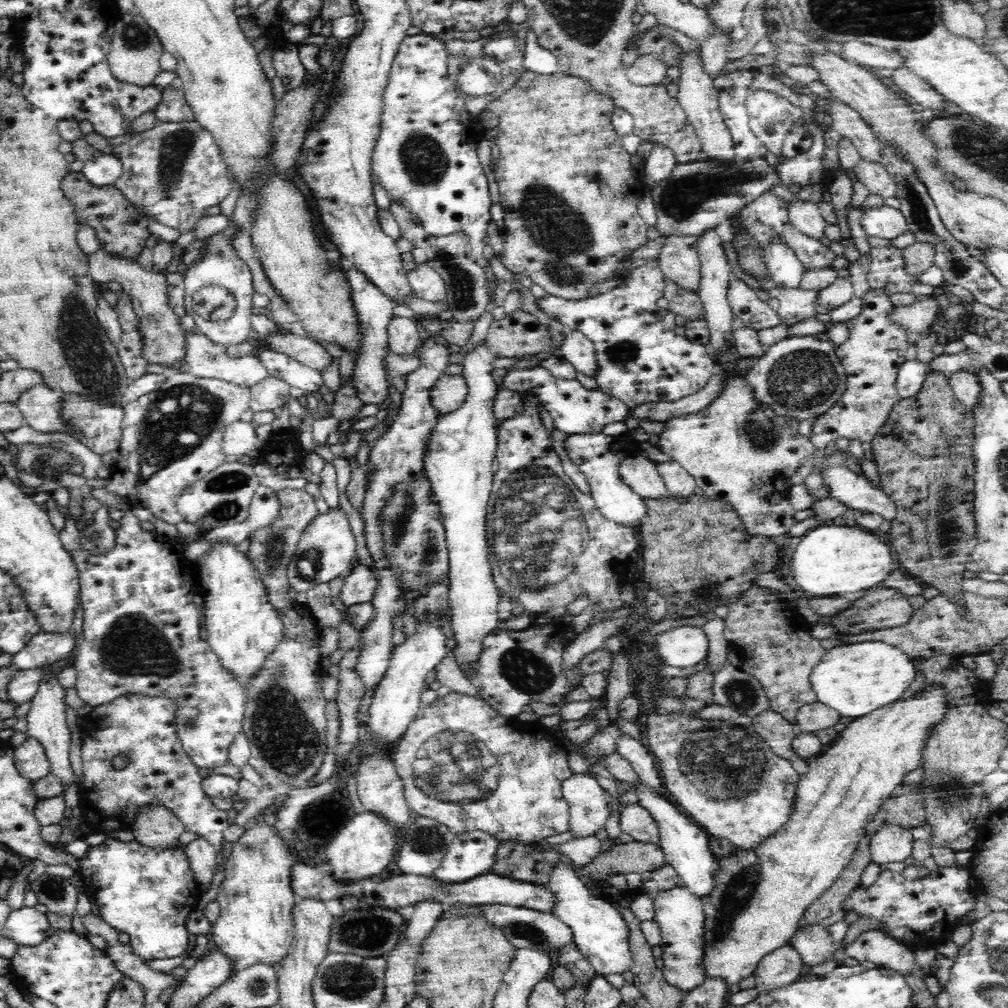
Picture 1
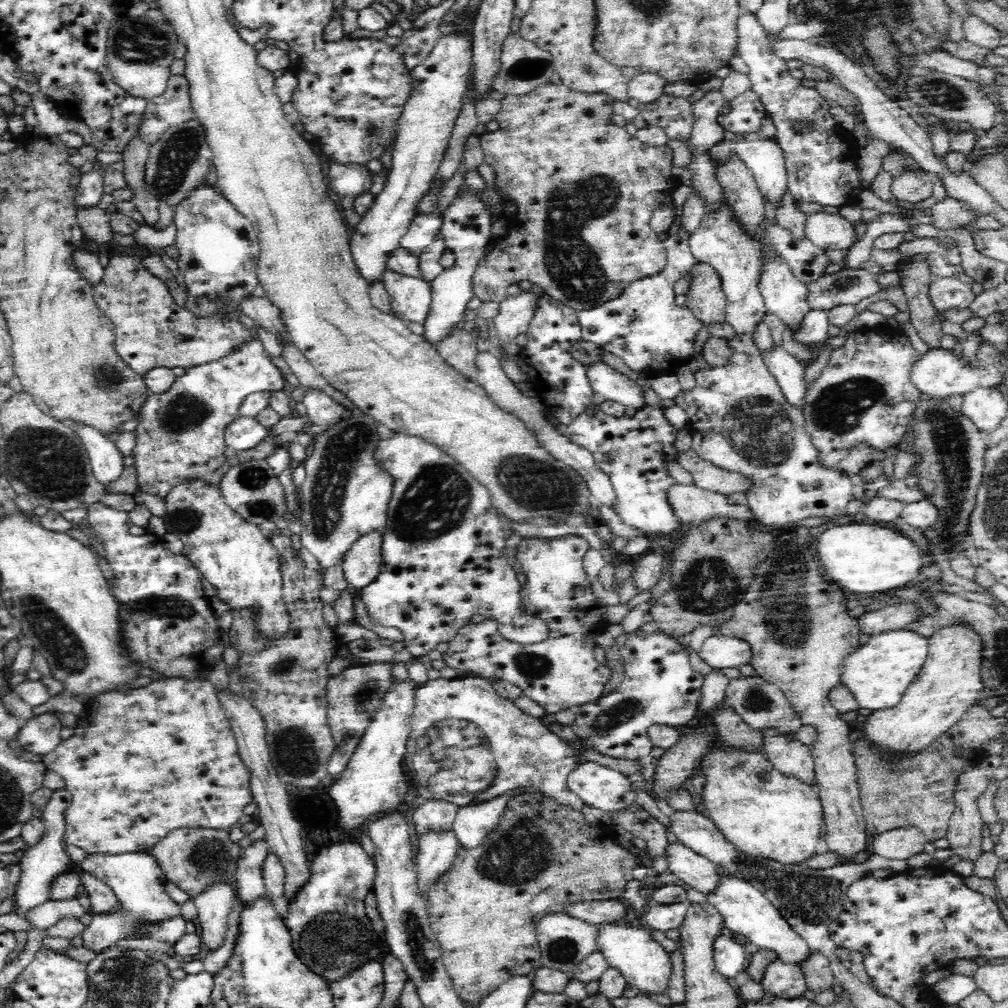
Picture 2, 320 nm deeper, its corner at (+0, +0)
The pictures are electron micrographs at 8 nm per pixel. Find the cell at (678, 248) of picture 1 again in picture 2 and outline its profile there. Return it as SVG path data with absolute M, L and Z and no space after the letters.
M699 261L690 267L687 273L692 275L692 284L685 294L685 306L692 310L704 326L724 324L726 293L722 290L722 282L714 267Z

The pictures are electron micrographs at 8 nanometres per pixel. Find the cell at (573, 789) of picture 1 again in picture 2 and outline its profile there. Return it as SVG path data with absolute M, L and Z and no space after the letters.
M584 762L568 775L567 785L584 804L615 811L634 804L633 778L596 762Z

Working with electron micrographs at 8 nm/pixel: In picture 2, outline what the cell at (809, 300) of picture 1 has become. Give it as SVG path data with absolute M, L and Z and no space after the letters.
M844 267L833 274L822 275L818 280L808 285L809 297L806 298L806 301L808 301L808 305L812 310L827 311L835 306L846 304L856 306L860 300L864 300L872 294L877 294L881 290L876 278L876 273L870 273L866 269Z

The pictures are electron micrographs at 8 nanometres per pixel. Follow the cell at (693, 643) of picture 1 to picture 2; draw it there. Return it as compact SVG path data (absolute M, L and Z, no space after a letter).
M717 634L704 641L698 655L716 670L739 668L744 664L750 665L751 650L746 641Z

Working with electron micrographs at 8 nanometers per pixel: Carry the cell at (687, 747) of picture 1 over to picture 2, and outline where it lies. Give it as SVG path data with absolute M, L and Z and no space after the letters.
M744 747L730 748L714 748L710 754L704 754L702 758L702 774L706 776L706 784L704 784L704 792L702 792L702 800L704 800L704 806L710 810L710 820L716 822L716 827L722 836L726 837L726 840L730 841L730 844L734 845L736 849L740 849L743 853L748 853L752 856L764 857L770 860L775 860L780 864L798 864L798 862L804 862L808 858L812 858L819 851L821 847L819 836L826 832L825 818L823 813L823 806L820 800L820 793L818 785L802 782L801 779L794 778L793 775L782 774L782 772L776 770L774 765L770 763L770 760L762 751L754 751L744 749Z

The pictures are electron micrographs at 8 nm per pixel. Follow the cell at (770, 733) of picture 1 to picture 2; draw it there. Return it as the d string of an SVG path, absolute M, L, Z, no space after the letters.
M767 727L762 731L762 752L782 774L793 775L802 782L815 784L815 761L811 746L789 736L778 727Z

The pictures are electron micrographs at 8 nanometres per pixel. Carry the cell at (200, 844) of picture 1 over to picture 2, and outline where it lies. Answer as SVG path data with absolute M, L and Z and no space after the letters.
M216 882L192 898L197 908L196 922L201 941L208 950L216 950L222 946L228 914L234 904L235 888L233 883Z

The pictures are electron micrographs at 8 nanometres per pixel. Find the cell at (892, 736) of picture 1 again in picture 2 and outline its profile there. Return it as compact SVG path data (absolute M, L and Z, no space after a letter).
M958 624L958 626L938 628L928 639L926 662L918 676L914 678L914 682L910 683L902 695L900 702L884 710L872 711L858 735L861 735L867 744L871 742L873 744L871 748L887 758L895 756L898 761L904 761L905 758L917 756L925 746L933 743L941 734L952 728L962 718L962 715L976 704L978 694L982 692L982 688L985 688L982 682L983 640L972 626Z

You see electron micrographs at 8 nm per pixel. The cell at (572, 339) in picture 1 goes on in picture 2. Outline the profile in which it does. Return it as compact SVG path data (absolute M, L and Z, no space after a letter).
M595 360L586 365L586 374L594 392L602 395L604 400L612 400L624 406L632 406L634 410L642 410L648 406L644 399L644 389L629 376L614 370L603 361Z

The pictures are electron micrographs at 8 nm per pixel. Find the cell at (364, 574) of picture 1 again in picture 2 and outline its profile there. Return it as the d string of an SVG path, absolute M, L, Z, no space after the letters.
M382 531L365 534L346 552L342 568L348 586L362 590L378 576L383 566L382 561Z

